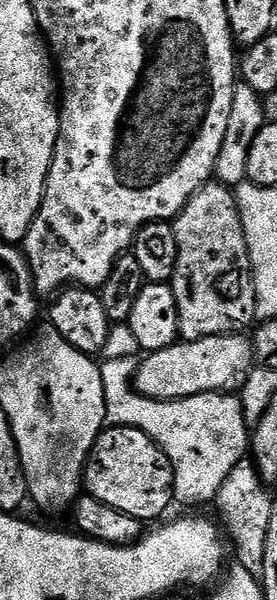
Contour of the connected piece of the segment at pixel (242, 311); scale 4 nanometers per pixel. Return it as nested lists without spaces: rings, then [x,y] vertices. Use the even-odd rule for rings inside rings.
[[[207,184],[197,190],[188,204],[172,222],[176,232],[176,272],[172,279],[176,308],[180,312],[181,341],[195,342],[208,336],[237,334],[245,326],[253,327],[258,314],[258,297],[254,291],[254,276],[250,268],[250,253],[244,236],[244,224],[240,220],[235,191],[226,185]]]

